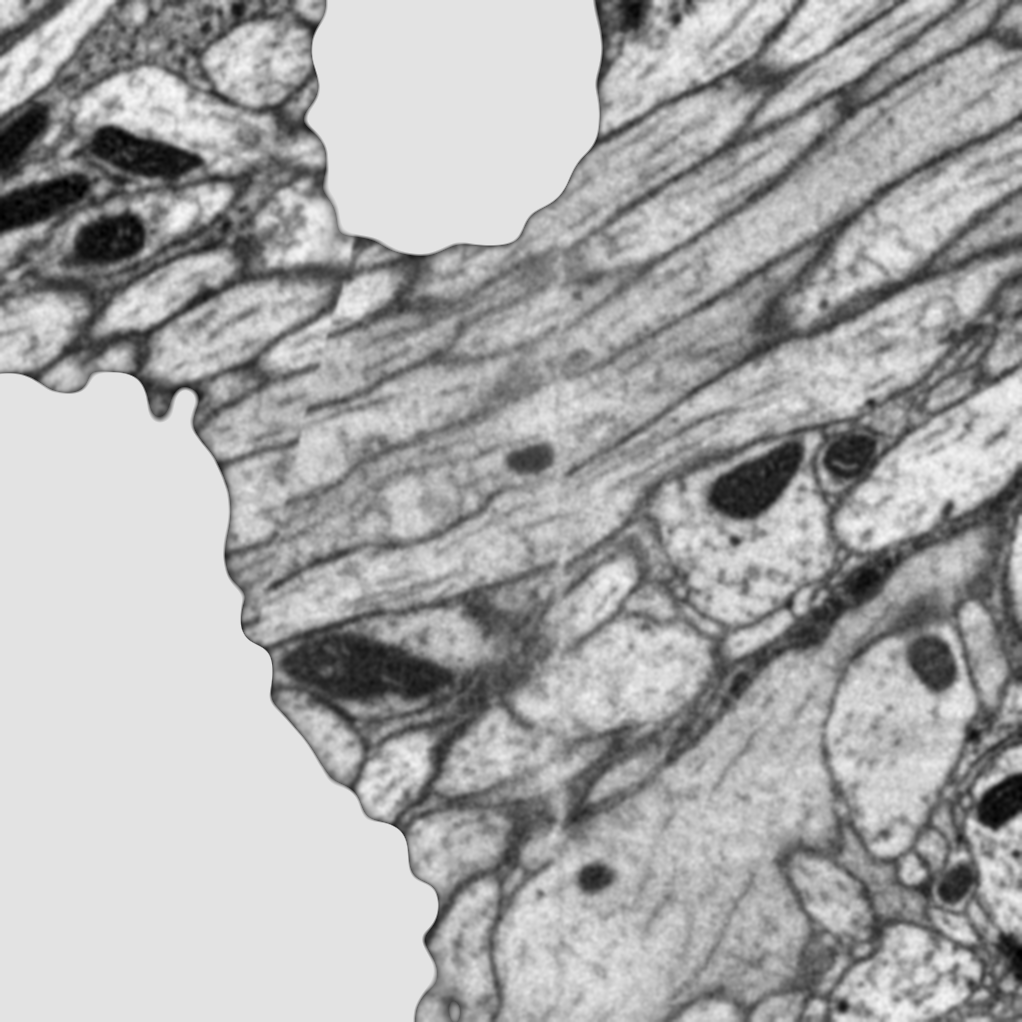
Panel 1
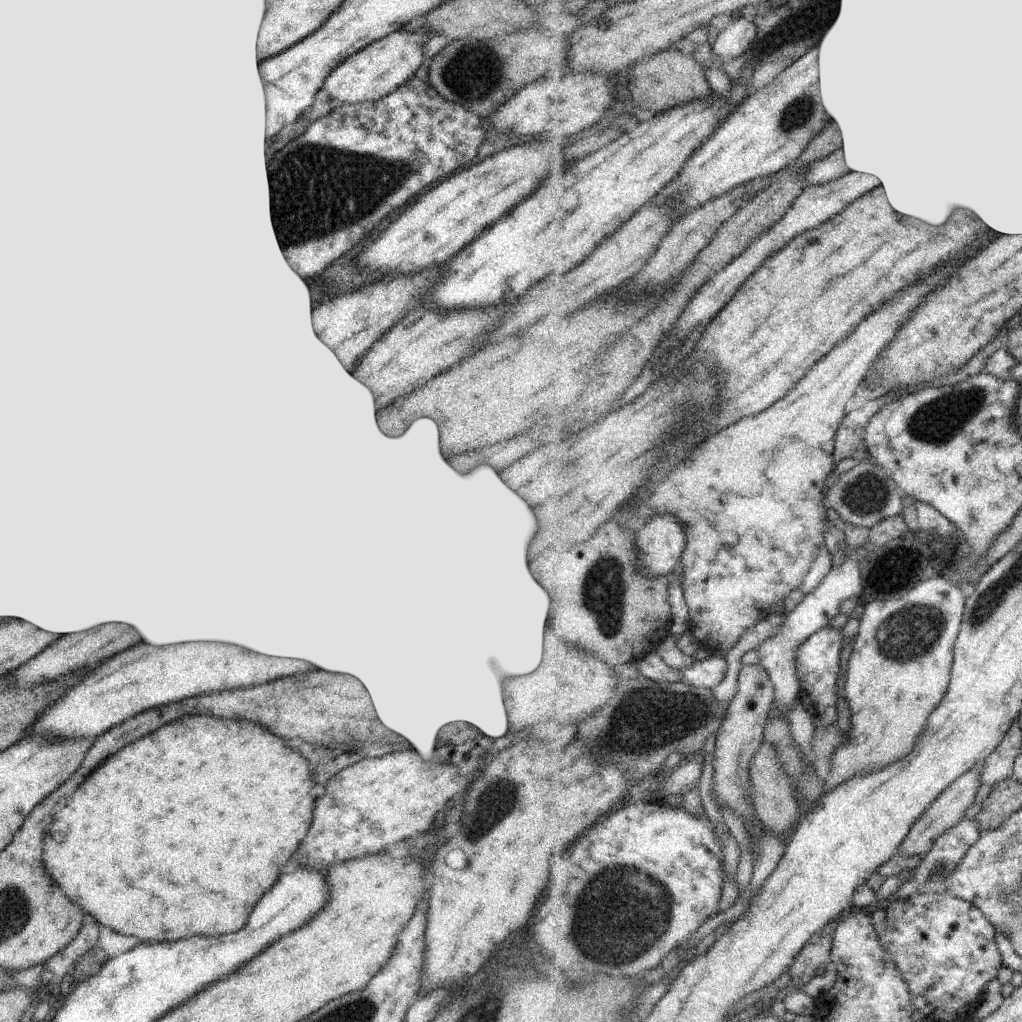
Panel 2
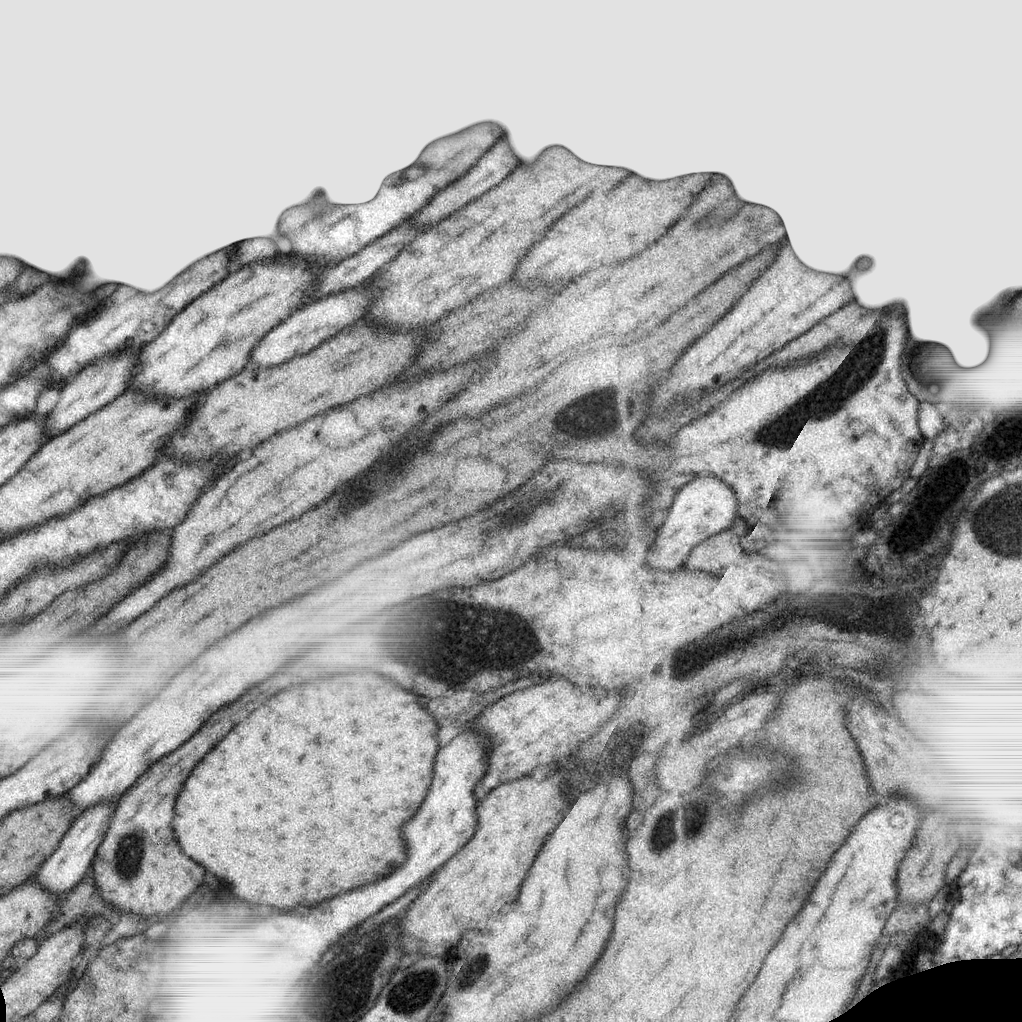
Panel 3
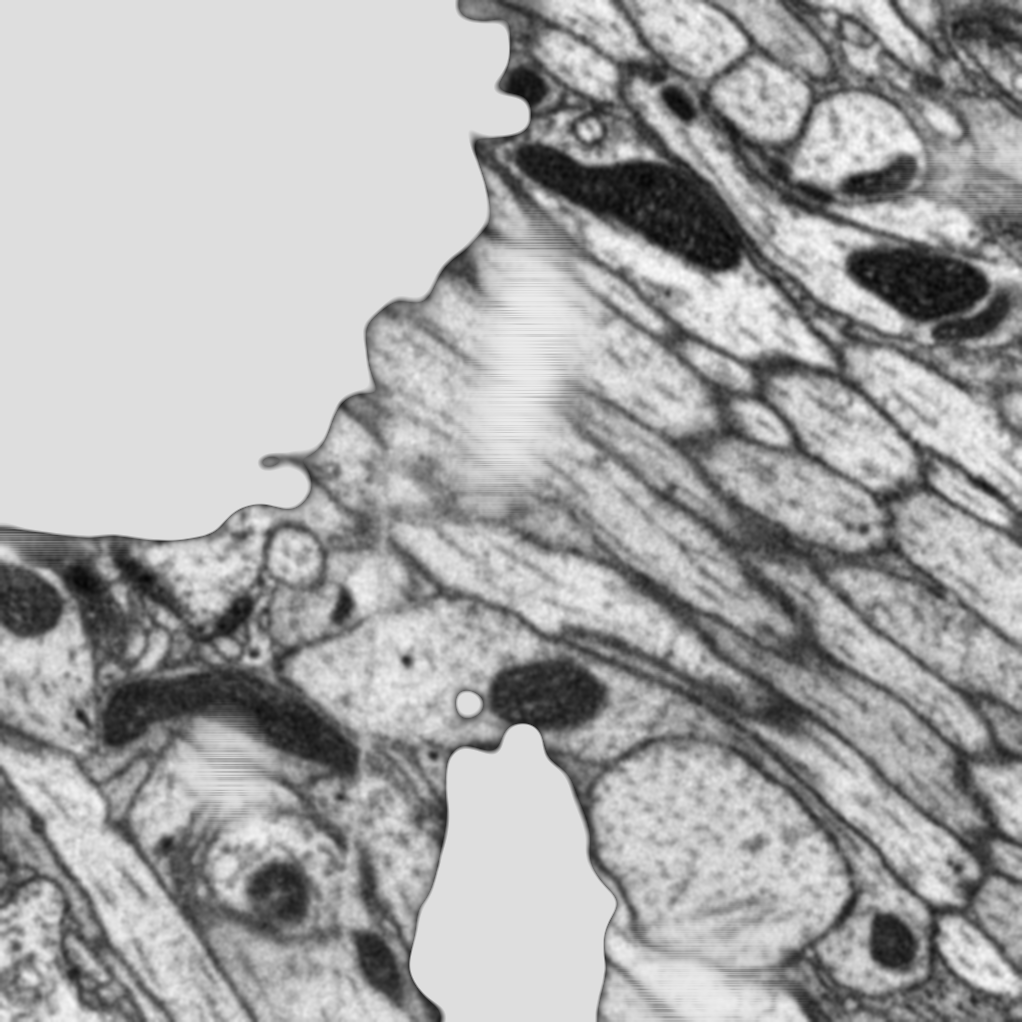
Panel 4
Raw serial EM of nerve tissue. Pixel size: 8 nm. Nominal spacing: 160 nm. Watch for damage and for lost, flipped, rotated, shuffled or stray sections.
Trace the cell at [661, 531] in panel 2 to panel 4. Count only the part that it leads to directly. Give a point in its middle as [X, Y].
[291, 557]

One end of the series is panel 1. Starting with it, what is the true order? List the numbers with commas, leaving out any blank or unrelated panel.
1, 3, 4, 2

